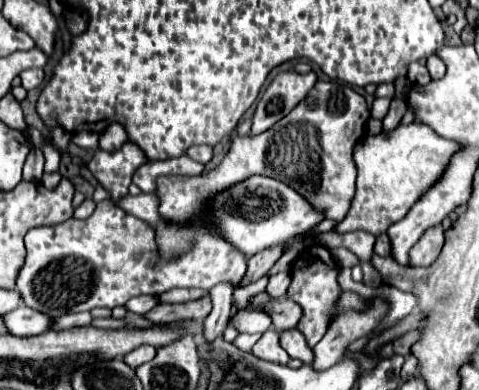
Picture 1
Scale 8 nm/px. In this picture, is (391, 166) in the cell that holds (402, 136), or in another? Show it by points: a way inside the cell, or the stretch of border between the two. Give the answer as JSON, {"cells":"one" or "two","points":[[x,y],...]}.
{"cells":"one","points":[[403,156]]}

